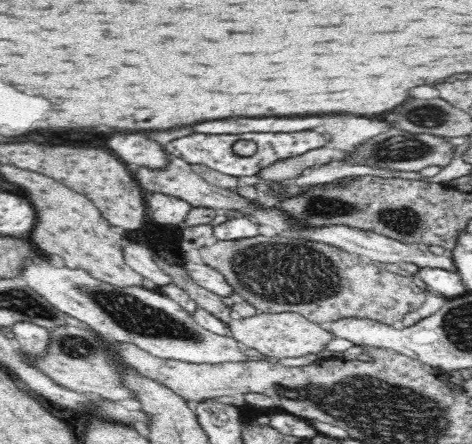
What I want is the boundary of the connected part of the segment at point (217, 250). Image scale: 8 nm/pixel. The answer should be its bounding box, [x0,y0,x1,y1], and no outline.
[199,235,426,327]

